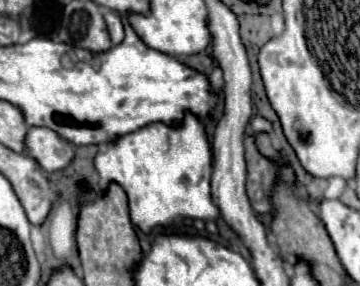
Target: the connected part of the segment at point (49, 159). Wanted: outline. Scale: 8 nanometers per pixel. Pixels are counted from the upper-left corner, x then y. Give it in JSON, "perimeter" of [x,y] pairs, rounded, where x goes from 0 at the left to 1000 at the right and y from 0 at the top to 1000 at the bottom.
{"perimeter":[[[81,444],[69,507],[69,542],[97,556],[103,577],[136,605],[181,591],[203,556],[203,514],[131,444]]]}

